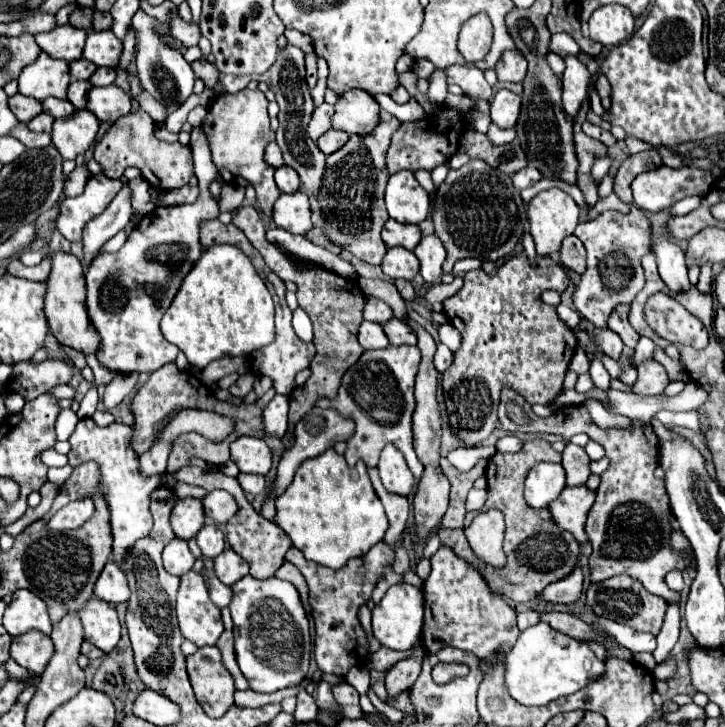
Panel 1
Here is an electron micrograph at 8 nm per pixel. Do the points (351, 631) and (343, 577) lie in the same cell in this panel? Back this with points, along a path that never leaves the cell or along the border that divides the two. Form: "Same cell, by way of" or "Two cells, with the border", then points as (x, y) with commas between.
Same cell, by way of (339, 603)

